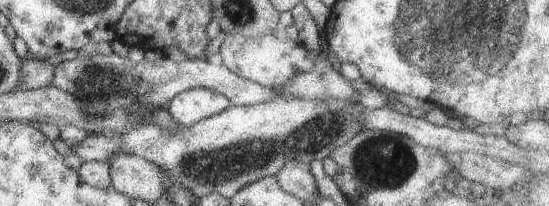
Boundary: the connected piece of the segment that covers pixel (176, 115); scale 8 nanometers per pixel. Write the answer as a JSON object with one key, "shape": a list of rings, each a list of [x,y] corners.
{"shape":[[[193,87],[168,100],[166,108],[181,127],[188,127],[198,120],[212,117],[231,106],[226,96],[214,90]]]}

